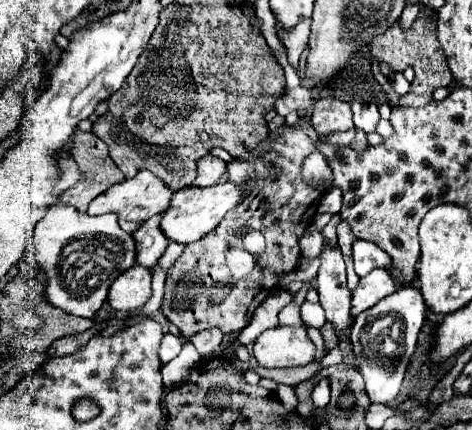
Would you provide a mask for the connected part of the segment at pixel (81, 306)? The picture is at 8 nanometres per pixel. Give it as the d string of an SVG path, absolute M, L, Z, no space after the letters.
M63 204L47 210L35 228L33 246L35 262L47 276L43 298L53 308L81 318L93 318L105 302L111 280L135 264L133 236L119 228L115 214L89 216Z

